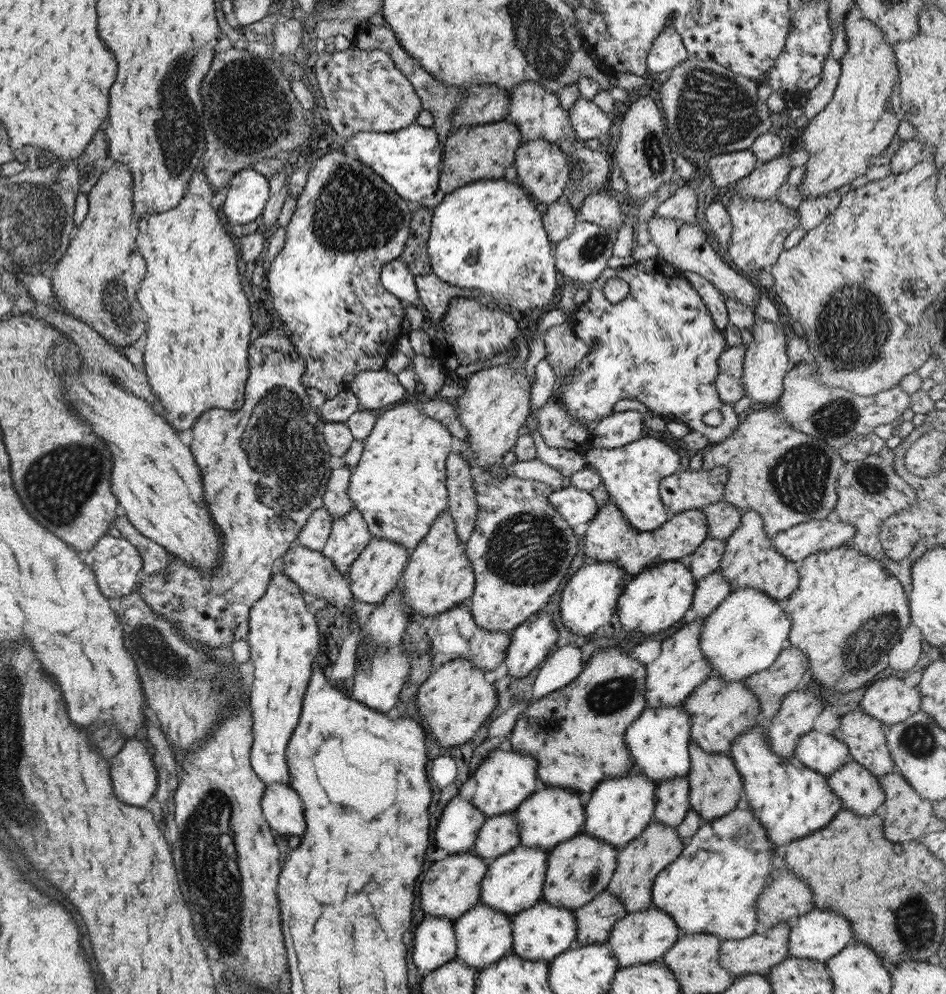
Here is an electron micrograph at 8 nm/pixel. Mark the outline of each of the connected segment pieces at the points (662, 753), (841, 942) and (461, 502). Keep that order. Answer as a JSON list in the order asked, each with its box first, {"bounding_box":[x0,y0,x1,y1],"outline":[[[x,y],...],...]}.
[{"bounding_box":[624,704,690,784],"outline":[[[683,704],[677,707],[645,708],[624,732],[624,743],[630,752],[633,767],[637,767],[646,779],[657,784],[673,777],[686,776],[690,765],[689,717]]]},{"bounding_box":[787,909,852,962],"outline":[[[812,909],[789,923],[787,955],[825,962],[852,942],[851,928],[837,912]]]},{"bounding_box":[445,452,477,544],"outline":[[[451,452],[445,461],[445,490],[447,490],[447,510],[455,523],[455,532],[465,544],[473,530],[477,504],[473,481],[469,473],[470,466],[459,454]]]}]

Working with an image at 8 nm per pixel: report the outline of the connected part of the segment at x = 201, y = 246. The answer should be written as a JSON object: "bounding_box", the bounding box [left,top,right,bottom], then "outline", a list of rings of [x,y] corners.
{"bounding_box":[134,171,253,432],"outline":[[[193,171],[190,174],[190,179],[187,181],[181,200],[174,207],[165,212],[143,215],[141,220],[134,226],[135,242],[140,255],[144,258],[146,266],[145,272],[136,288],[137,302],[140,304],[147,319],[147,339],[142,351],[142,361],[144,363],[142,370],[146,374],[147,382],[151,385],[151,390],[160,400],[162,416],[169,422],[175,432],[182,432],[188,428],[191,429],[198,416],[210,408],[220,408],[226,411],[237,410],[243,402],[244,384],[249,374],[247,351],[249,331],[253,327],[251,308],[249,308],[251,305],[245,299],[243,291],[241,291],[233,242],[223,229],[224,221],[219,213],[219,208],[211,207],[211,197],[214,193],[203,172]]]}

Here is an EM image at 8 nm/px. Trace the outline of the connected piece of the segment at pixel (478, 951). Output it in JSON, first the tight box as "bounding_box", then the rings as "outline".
{"bounding_box":[453,902,511,971],"outline":[[[479,902],[453,922],[453,936],[454,958],[479,971],[511,951],[511,918]]]}

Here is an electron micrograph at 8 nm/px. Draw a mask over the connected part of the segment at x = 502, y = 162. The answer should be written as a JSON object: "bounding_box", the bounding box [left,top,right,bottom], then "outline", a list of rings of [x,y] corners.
{"bounding_box":[438,120,521,194],"outline":[[[505,120],[459,127],[445,139],[438,178],[439,190],[445,194],[464,184],[487,179],[503,179],[517,184],[514,152],[521,143],[518,128]]]}

